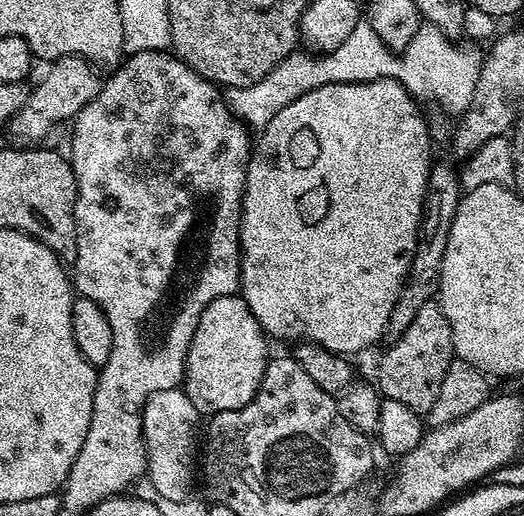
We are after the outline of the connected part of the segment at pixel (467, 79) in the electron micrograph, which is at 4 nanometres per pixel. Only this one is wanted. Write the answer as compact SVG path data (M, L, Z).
M360 21L357 29L353 29L349 38L342 45L337 45L337 49L314 57L307 53L286 55L265 78L251 87L230 88L226 92L225 102L248 128L261 129L269 125L269 121L273 121L273 117L277 117L285 105L293 105L297 97L305 97L305 93L321 89L321 85L396 79L416 100L428 99L441 110L448 111L452 117L458 117L467 111L469 101L473 101L481 66L480 52L459 45L447 39L445 33L436 27L423 25L418 28L407 47L396 53L383 43L369 22Z

